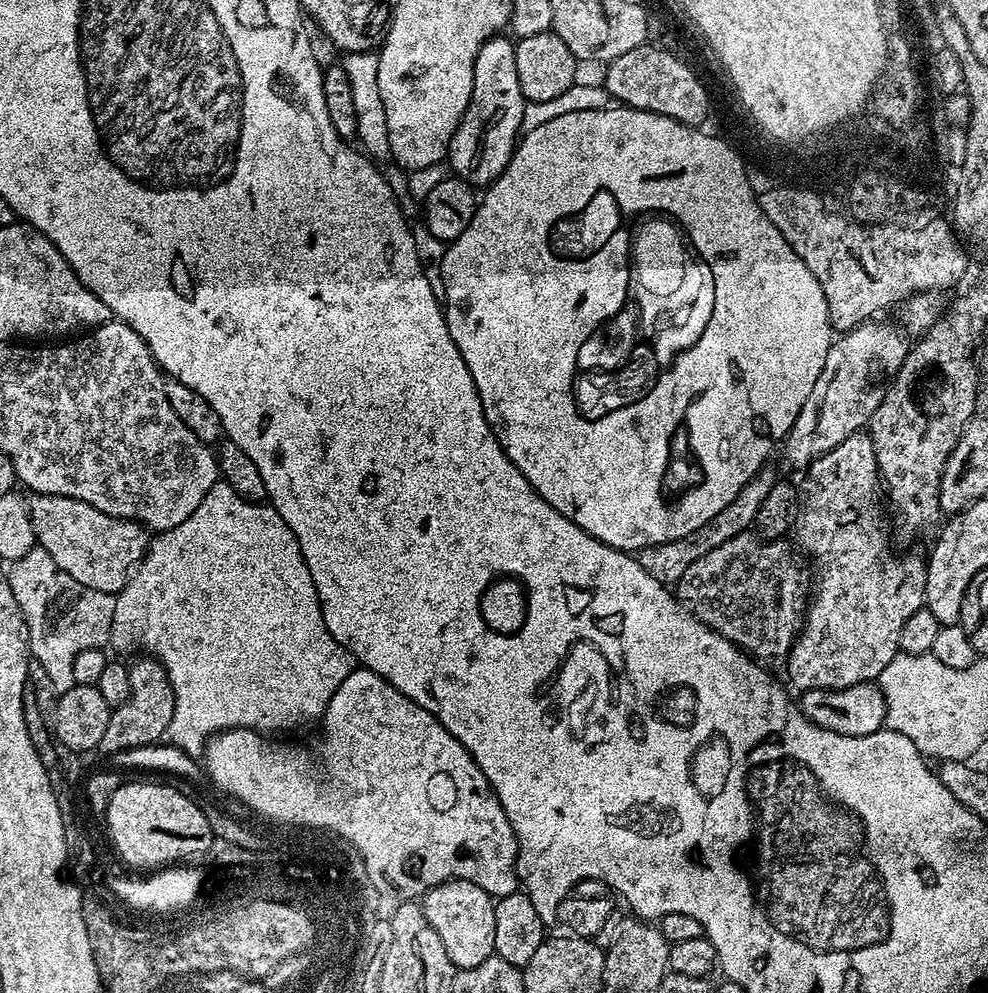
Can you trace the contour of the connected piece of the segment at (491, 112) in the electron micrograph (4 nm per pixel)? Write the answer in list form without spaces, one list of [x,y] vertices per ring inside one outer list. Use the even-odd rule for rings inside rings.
[[[504,34],[490,37],[482,50],[478,50],[478,58],[474,58],[470,102],[448,143],[446,164],[451,175],[455,179],[465,180],[476,190],[487,189],[488,185],[504,173],[522,132],[526,101],[522,86],[518,86],[515,53],[515,43]]]

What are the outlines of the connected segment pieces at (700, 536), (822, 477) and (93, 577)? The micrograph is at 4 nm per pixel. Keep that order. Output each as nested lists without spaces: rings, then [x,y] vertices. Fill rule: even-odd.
[[[771,466],[761,468],[756,479],[751,480],[746,486],[742,486],[738,498],[734,498],[734,502],[730,502],[730,506],[726,506],[726,510],[714,514],[714,518],[710,518],[710,522],[706,522],[706,526],[694,530],[691,538],[641,548],[638,559],[642,570],[646,570],[646,574],[658,578],[666,586],[675,585],[676,581],[682,578],[682,574],[686,574],[686,569],[692,563],[698,562],[698,558],[710,554],[710,550],[714,550],[714,546],[722,546],[722,542],[730,542],[730,538],[745,535],[755,525],[759,507],[762,506],[763,499],[777,481],[778,475]]]
[[[861,430],[850,434],[846,442],[842,442],[834,450],[819,456],[812,461],[803,473],[804,481],[798,484],[799,504],[797,506],[797,518],[794,525],[794,535],[796,534],[796,544],[812,559],[812,564],[816,567],[816,589],[810,592],[807,609],[804,613],[804,626],[796,635],[796,641],[792,644],[786,657],[788,664],[787,683],[793,689],[800,692],[814,690],[815,688],[845,688],[846,686],[858,686],[869,682],[879,681],[882,670],[890,666],[890,662],[900,652],[900,639],[902,638],[902,626],[906,626],[906,618],[914,614],[914,610],[924,607],[924,595],[926,594],[926,570],[928,569],[925,557],[921,556],[895,556],[888,549],[888,536],[884,533],[884,528],[880,525],[880,500],[882,504],[882,488],[878,483],[878,469],[876,466],[876,455],[872,445],[871,435],[867,431]]]
[[[36,494],[28,500],[28,513],[34,526],[36,544],[44,548],[46,553],[50,554],[50,558],[66,574],[70,574],[75,581],[92,590],[106,591],[113,594],[120,592],[132,577],[133,572],[136,571],[140,561],[143,560],[150,543],[149,529],[145,528],[143,524],[138,524],[134,520],[114,518],[110,514],[102,514],[102,510],[90,506],[90,502],[82,502],[74,498]]]

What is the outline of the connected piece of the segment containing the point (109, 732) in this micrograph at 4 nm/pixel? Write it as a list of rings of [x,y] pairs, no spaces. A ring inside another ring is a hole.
[[[147,654],[141,657],[141,660],[131,661],[128,669],[132,687],[130,698],[113,707],[110,722],[102,734],[99,746],[101,753],[113,754],[131,748],[157,745],[165,739],[170,718],[174,718],[174,690],[170,686],[168,671],[161,666],[159,660]]]

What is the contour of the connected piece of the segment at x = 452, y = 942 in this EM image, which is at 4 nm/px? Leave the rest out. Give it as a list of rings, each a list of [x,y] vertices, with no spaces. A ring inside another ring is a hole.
[[[448,880],[423,895],[422,907],[426,922],[430,922],[438,938],[442,938],[442,946],[446,946],[446,954],[455,968],[481,966],[482,962],[494,955],[496,905],[482,886],[474,886],[474,882],[465,880]]]

